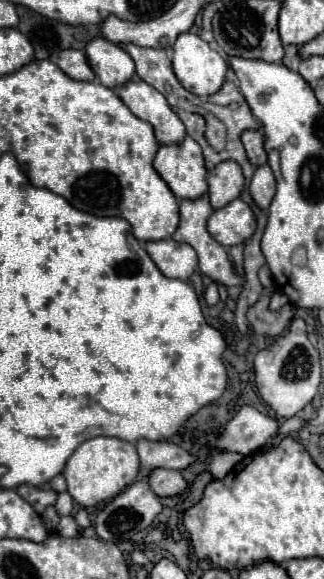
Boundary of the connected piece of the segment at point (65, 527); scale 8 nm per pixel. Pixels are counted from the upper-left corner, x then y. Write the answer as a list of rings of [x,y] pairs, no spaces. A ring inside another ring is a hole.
[[[64,516],[64,518],[60,518],[56,532],[58,532],[60,536],[72,538],[72,536],[78,536],[78,534],[82,532],[82,528],[76,524],[76,520],[74,520],[72,516]]]

